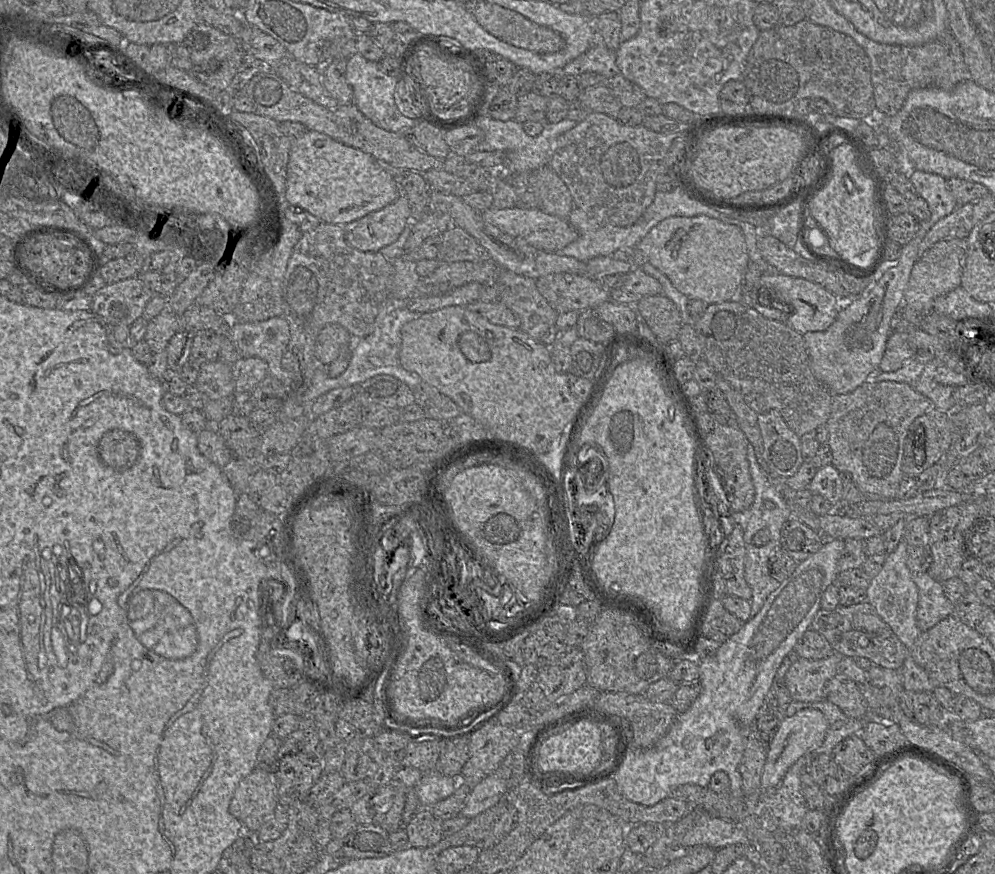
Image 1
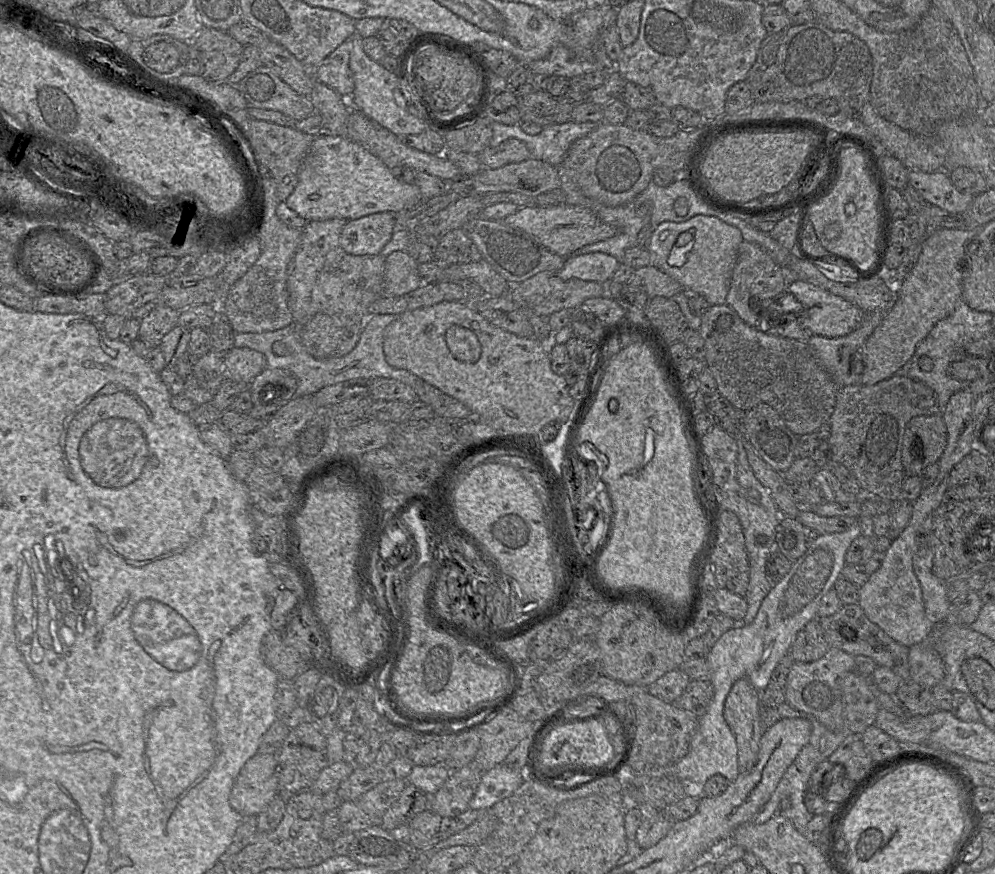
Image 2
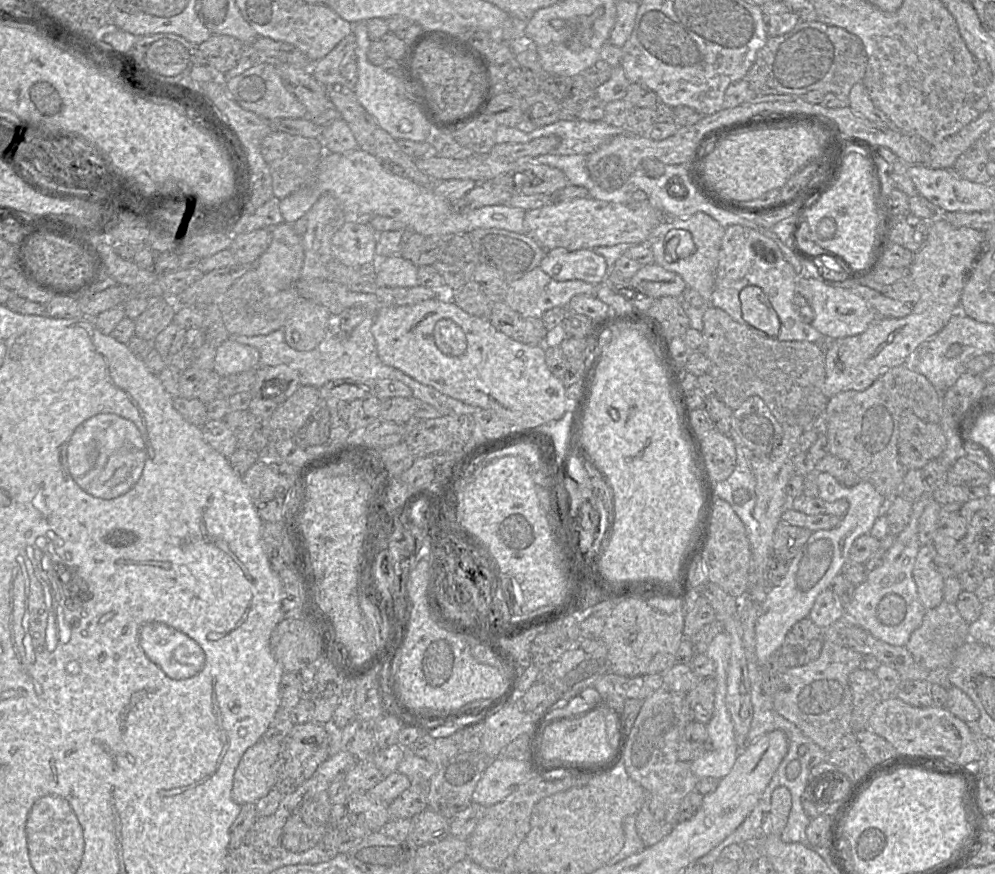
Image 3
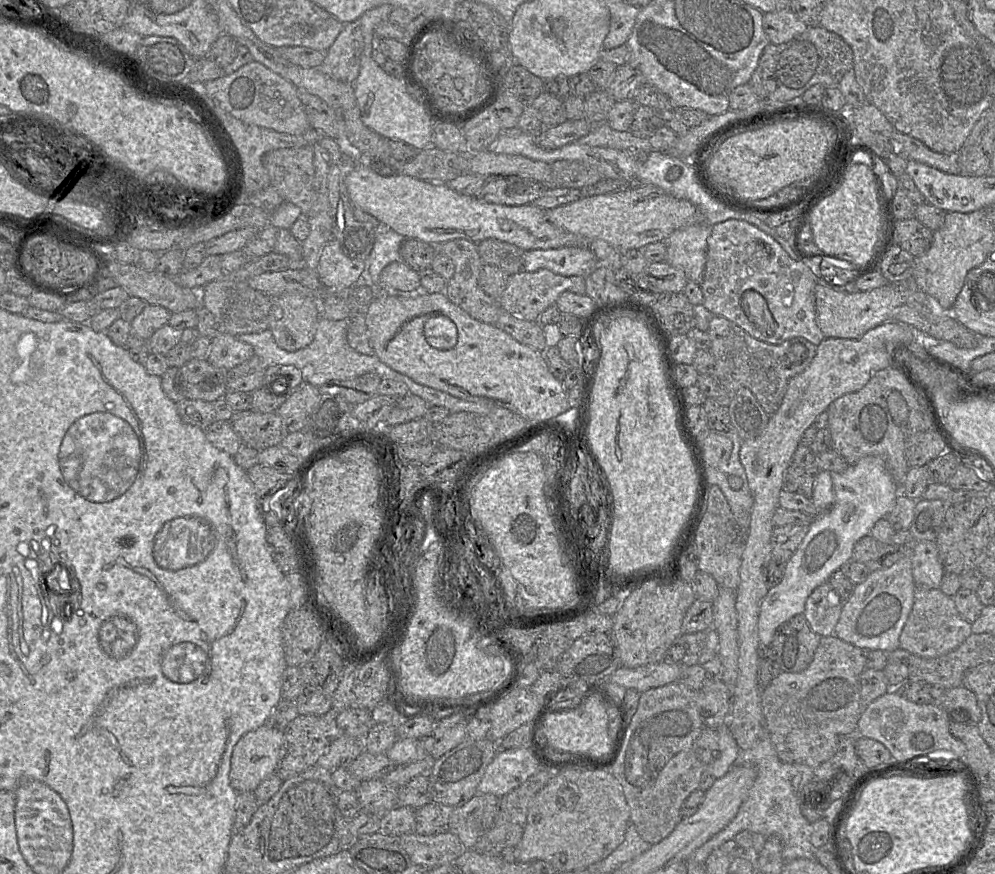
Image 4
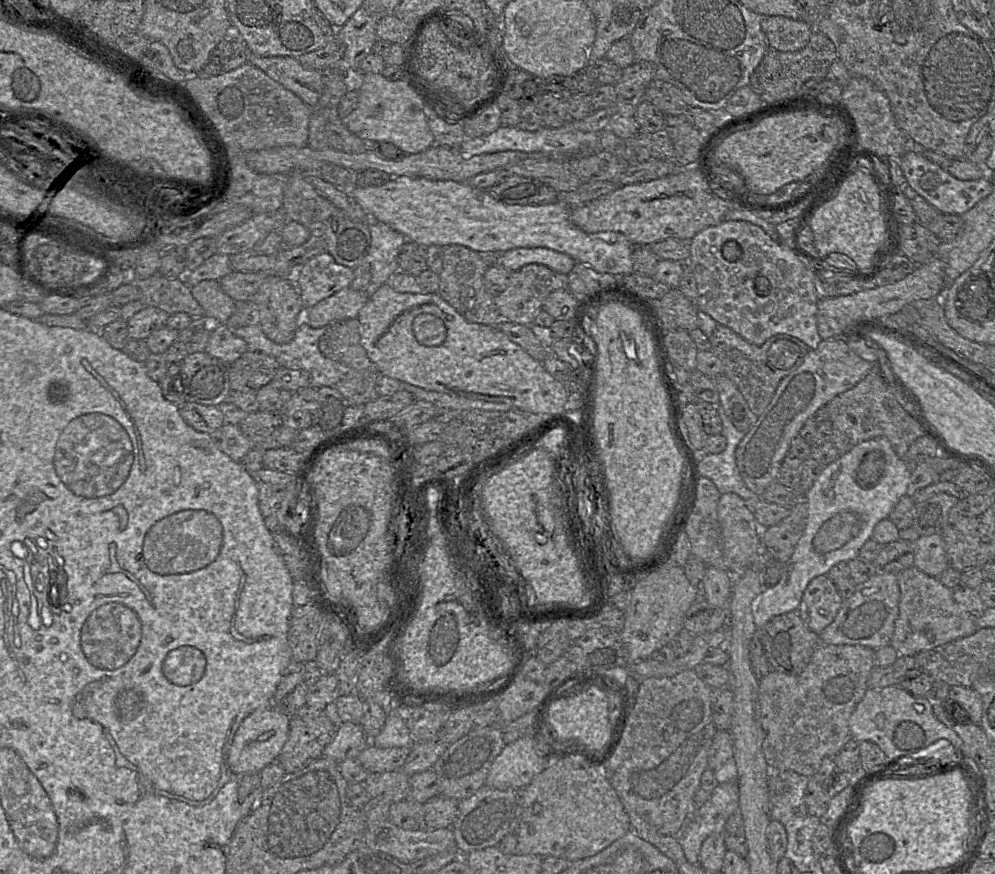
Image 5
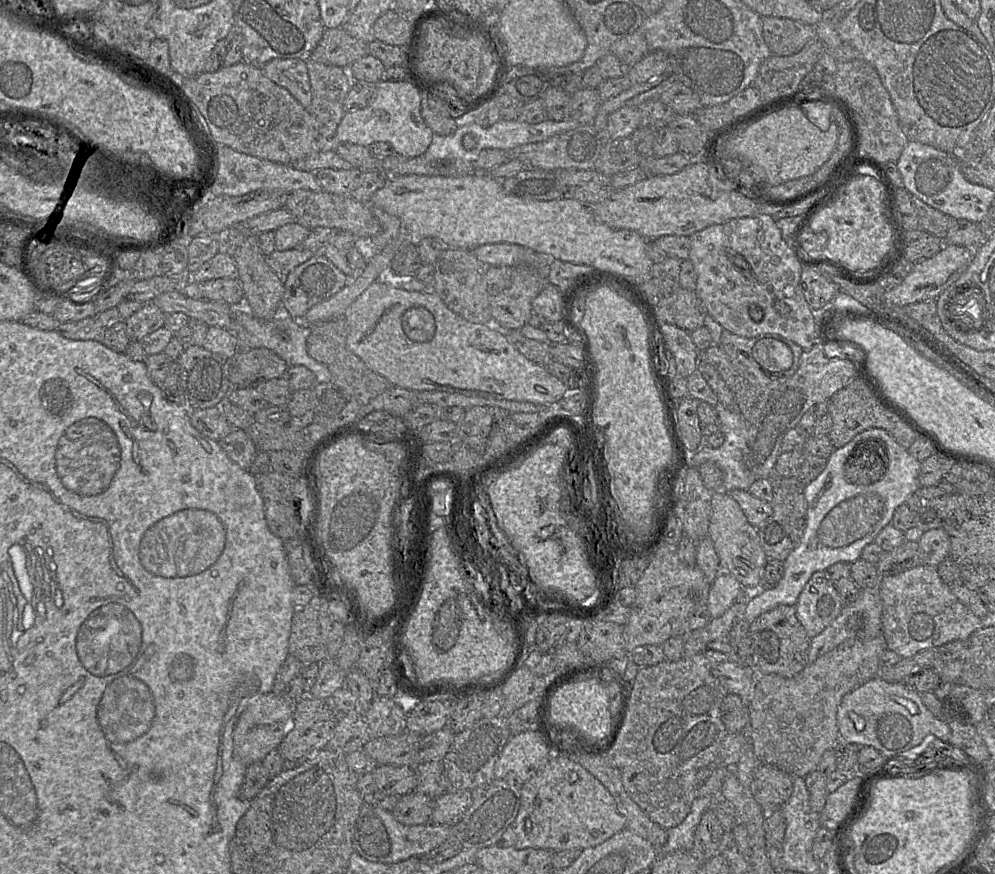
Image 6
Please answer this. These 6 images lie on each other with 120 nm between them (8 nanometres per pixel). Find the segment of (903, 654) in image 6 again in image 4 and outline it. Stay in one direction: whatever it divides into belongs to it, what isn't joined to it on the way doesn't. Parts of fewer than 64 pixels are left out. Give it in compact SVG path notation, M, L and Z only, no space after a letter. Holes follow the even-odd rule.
M916 587L916 597L913 607L900 634L899 648L917 656L936 658L960 646L971 634L971 623L959 614L953 597L944 594L940 588L917 589Z

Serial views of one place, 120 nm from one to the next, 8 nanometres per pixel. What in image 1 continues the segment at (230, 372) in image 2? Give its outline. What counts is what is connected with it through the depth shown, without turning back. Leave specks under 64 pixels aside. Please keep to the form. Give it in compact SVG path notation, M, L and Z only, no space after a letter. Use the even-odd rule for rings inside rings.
M240 357L232 366L236 393L251 392L267 376L268 364L257 357Z

